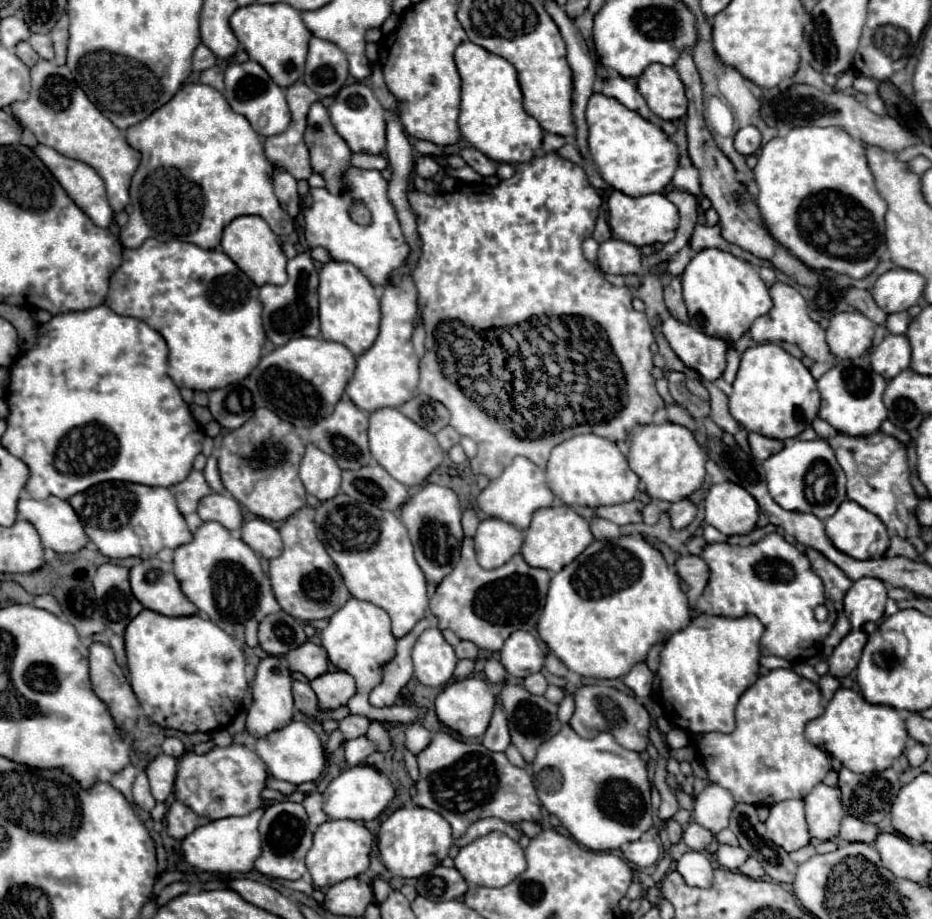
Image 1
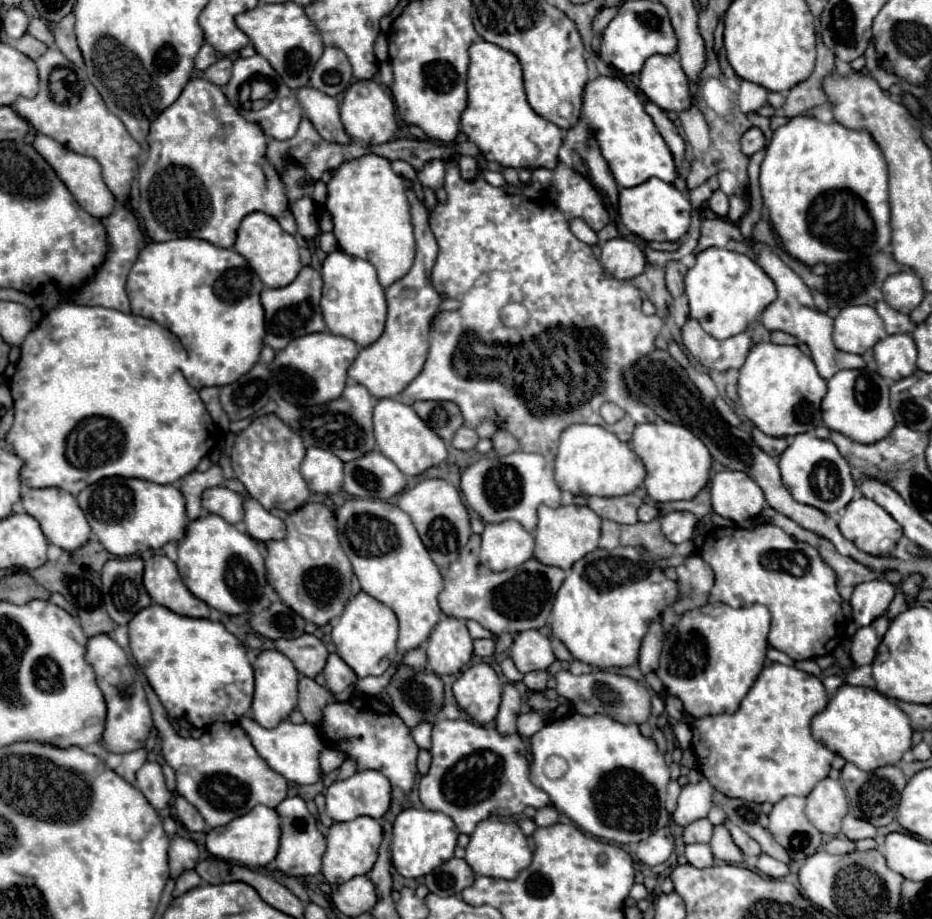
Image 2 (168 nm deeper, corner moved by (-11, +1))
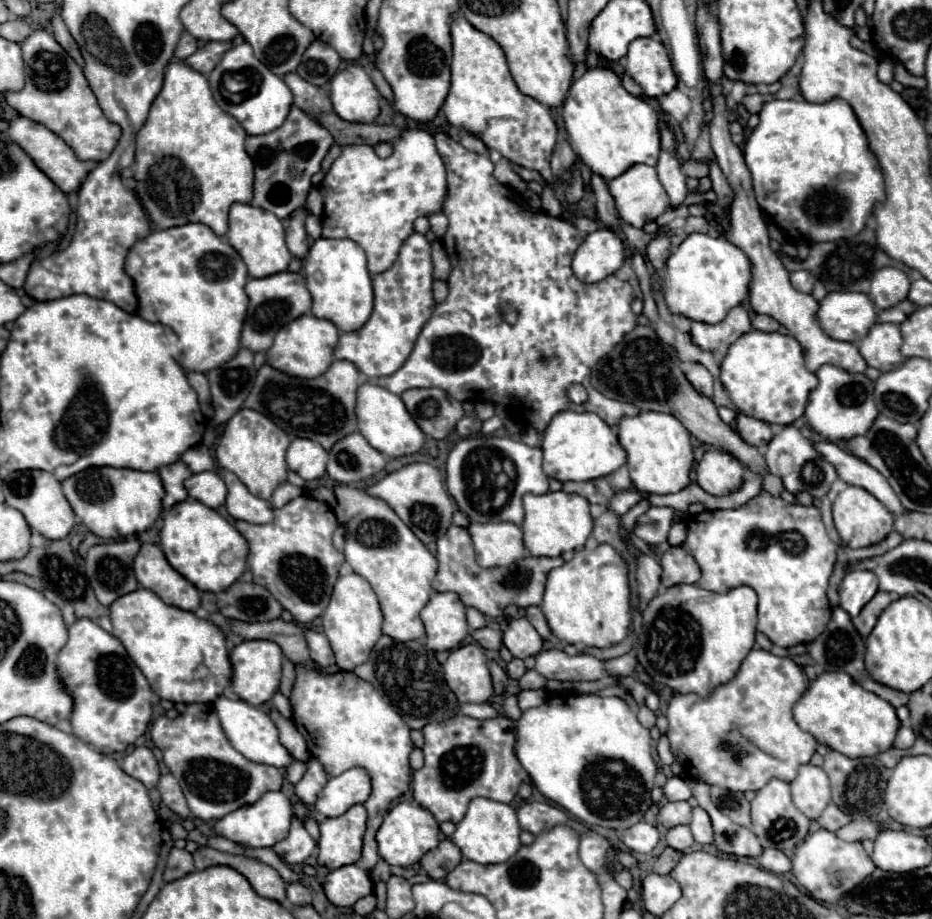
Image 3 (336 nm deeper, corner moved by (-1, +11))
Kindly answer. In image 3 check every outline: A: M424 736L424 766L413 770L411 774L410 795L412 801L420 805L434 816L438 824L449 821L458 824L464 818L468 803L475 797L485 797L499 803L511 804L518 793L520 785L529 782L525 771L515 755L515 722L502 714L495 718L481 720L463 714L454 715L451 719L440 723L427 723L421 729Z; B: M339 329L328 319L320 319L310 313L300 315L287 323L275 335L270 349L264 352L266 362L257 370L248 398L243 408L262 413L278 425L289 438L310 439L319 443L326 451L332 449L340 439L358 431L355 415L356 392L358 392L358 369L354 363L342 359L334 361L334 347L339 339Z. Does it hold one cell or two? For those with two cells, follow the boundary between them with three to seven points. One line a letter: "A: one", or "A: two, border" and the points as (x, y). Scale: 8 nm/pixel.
A: one
B: two, border (333, 360), (323, 372), (311, 378), (293, 376), (275, 368), (266, 361)

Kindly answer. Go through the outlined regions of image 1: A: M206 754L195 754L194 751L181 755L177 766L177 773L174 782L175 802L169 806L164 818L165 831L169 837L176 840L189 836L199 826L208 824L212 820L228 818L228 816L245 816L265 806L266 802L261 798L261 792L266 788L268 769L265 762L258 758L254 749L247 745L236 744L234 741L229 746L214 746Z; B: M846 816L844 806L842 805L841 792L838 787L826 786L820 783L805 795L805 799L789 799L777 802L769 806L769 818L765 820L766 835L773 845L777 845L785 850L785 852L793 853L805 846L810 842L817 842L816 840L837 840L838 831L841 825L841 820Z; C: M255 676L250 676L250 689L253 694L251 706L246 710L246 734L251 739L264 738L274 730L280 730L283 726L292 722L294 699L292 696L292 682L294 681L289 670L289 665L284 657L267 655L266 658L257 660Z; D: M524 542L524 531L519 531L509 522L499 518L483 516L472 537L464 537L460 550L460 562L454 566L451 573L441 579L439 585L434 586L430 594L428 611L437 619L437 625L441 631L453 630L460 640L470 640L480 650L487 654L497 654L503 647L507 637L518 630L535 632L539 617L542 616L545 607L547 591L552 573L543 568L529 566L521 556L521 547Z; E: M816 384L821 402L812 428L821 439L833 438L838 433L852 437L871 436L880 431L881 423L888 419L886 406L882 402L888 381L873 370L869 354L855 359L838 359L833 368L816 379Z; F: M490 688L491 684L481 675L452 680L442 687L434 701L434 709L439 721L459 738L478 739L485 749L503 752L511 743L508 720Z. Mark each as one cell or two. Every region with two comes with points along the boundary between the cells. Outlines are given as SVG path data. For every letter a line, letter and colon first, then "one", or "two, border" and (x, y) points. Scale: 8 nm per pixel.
A: two, border (177, 800), (184, 803), (195, 813), (206, 816), (211, 820)
B: two, border (804, 799), (804, 818), (808, 833), (813, 840)
C: one
D: two, border (472, 537), (476, 562), (486, 569), (503, 565), (515, 553), (519, 553)
E: two, border (817, 417), (826, 421), (838, 432)
F: two, border (497, 704), (493, 708), (488, 724), (479, 739)

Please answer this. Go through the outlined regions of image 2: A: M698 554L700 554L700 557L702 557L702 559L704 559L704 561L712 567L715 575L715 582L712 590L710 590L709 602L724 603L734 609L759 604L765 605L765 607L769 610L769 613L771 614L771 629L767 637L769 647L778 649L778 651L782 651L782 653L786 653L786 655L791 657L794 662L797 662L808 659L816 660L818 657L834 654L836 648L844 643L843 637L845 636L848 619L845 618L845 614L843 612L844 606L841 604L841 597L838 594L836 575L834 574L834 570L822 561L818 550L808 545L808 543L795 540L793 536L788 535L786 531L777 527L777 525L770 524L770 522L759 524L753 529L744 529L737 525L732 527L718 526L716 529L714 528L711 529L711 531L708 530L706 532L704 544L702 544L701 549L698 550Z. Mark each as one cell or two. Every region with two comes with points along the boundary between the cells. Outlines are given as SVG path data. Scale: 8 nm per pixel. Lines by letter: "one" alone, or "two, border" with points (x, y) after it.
A: one

